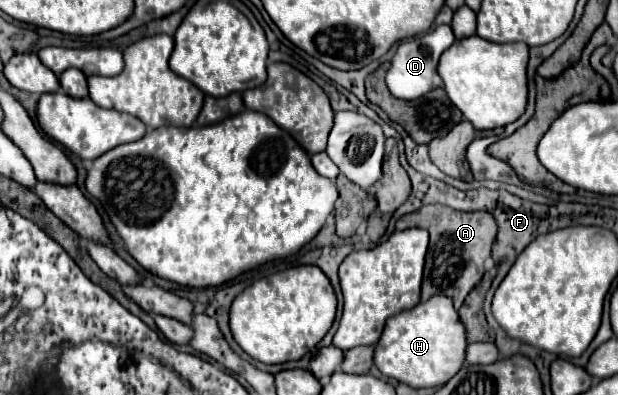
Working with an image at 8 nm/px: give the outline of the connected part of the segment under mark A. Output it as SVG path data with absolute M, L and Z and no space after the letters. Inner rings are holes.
M425 205L423 209L409 213L397 221L397 229L407 227L421 227L427 229L431 235L431 247L425 263L423 275L423 289L421 301L431 299L433 295L447 295L453 299L453 307L459 309L469 295L469 291L481 281L483 277L483 263L491 255L491 245L497 235L497 223L489 213L463 213L453 211L445 205ZM441 241L441 247L439 247Z

